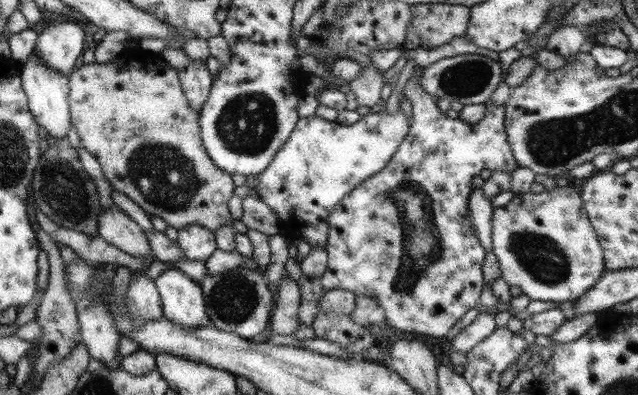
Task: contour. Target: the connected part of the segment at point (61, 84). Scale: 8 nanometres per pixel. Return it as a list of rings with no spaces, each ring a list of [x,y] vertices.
[[[33,52],[27,59],[27,63],[22,65],[21,82],[27,95],[29,110],[33,113],[37,125],[47,129],[52,141],[67,137],[71,129],[68,76],[51,69],[37,53]]]

